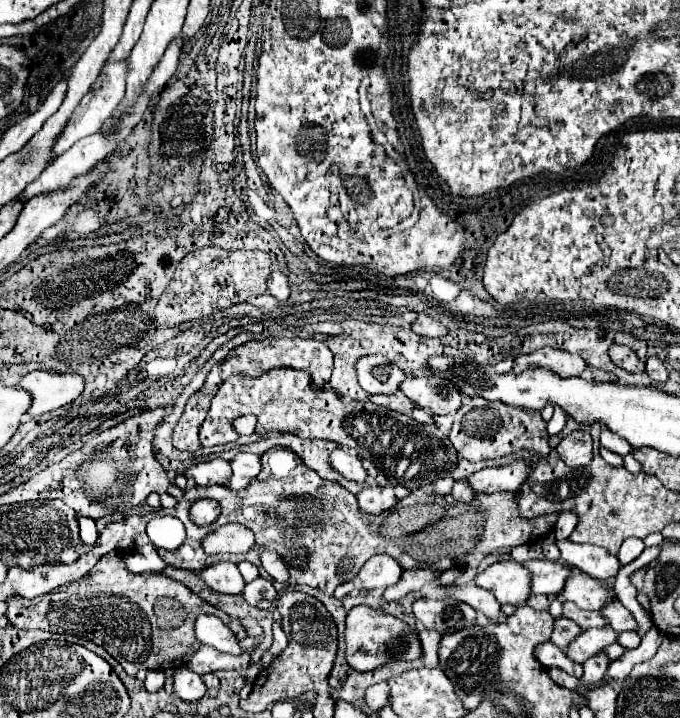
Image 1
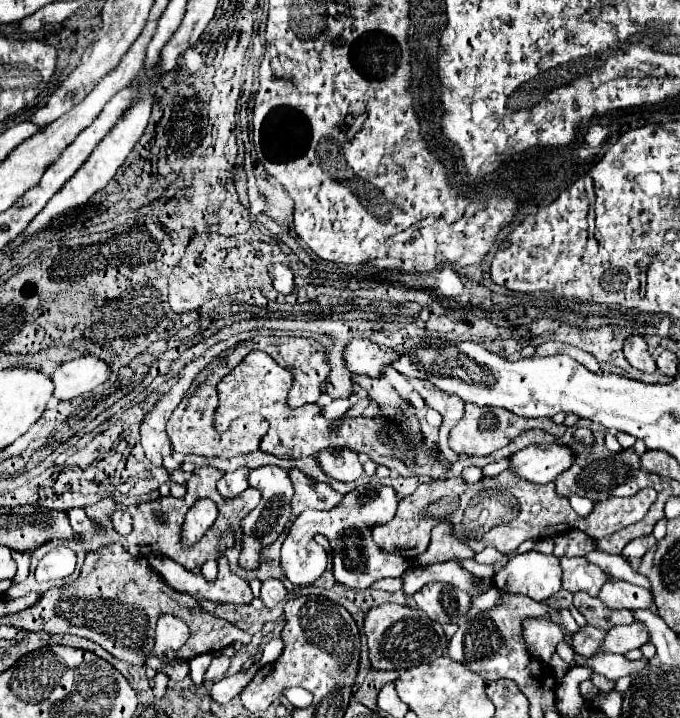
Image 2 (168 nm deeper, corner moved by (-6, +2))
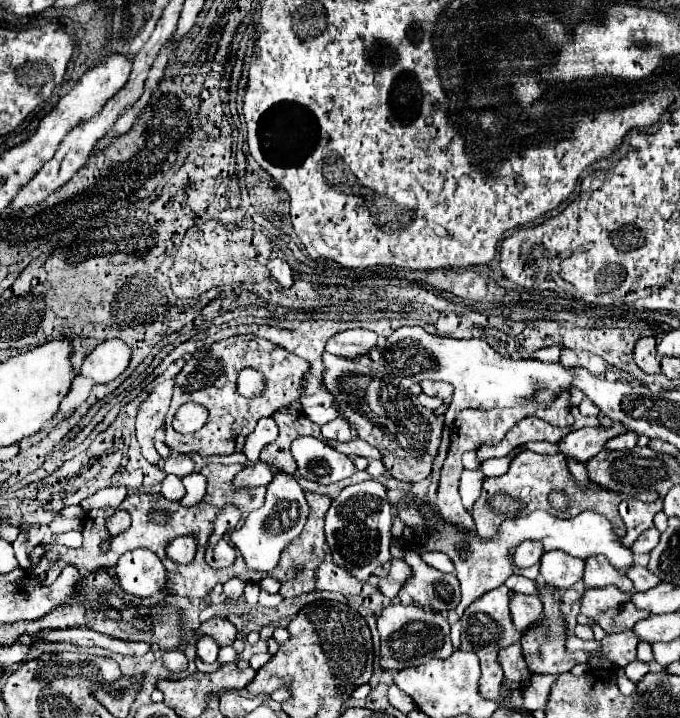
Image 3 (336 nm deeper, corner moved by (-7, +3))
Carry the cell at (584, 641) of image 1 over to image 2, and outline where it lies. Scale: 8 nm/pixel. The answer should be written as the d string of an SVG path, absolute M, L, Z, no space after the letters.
M635 621L631 625L619 625L619 627L613 627L611 631L607 631L603 645L601 645L601 651L605 651L605 653L627 653L631 649L639 649L647 641L649 641L649 635Z

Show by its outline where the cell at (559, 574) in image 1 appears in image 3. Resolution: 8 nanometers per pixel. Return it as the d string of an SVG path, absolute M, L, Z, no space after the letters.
M592 556L586 560L586 572L584 572L584 584L588 588L604 588L604 586L618 586L624 592L634 592L634 584L630 578L616 570L604 556Z

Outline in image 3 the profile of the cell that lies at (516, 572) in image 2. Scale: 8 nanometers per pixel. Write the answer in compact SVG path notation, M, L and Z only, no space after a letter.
M558 550L542 554L540 564L542 564L540 566L542 580L558 590L570 588L572 584L582 580L582 574L584 574L584 560Z

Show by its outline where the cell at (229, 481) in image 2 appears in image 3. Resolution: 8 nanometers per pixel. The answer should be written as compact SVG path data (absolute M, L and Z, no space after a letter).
M256 462L252 466L246 466L234 480L236 488L246 488L246 486L266 486L274 480L274 470L270 468L268 462Z

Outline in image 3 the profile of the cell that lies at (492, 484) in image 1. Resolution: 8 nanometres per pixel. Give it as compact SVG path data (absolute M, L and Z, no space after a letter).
M614 422L610 428L606 428L606 426L580 428L580 430L570 432L568 436L564 436L558 442L558 446L564 456L572 456L578 462L586 462L592 456L596 456L606 446L608 440L612 440L614 436L620 436L624 432L628 432L628 428L618 422Z

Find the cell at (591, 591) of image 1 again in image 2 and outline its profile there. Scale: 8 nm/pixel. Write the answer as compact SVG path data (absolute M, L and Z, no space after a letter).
M613 577L599 589L597 597L611 609L647 609L651 603L651 591Z

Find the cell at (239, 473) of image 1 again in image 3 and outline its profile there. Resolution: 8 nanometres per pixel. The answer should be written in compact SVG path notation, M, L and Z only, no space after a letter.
M276 472L274 482L268 484L264 506L254 510L252 514L248 514L244 526L232 532L232 542L242 552L244 560L250 568L270 572L278 564L280 552L302 532L308 516L310 516L310 506L304 498L304 492L298 486L296 478Z

